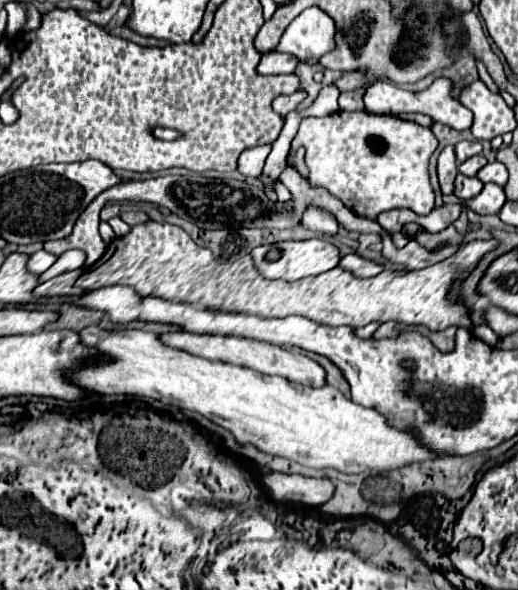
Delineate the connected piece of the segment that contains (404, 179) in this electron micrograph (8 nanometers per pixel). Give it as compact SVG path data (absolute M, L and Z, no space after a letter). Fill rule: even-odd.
M333 112L329 118L303 118L299 124L299 130L293 138L293 144L299 144L305 148L305 166L309 168L309 184L325 188L331 196L341 200L353 214L369 220L377 220L381 212L389 212L395 208L407 208L415 214L429 214L435 206L435 194L429 182L429 158L437 150L439 142L435 134L419 126L417 122L403 120L397 116L385 116L385 114L367 114L363 112ZM355 132L355 166L353 160L347 160L347 166L353 168L355 180L345 180L345 156L353 156L353 144L345 144L345 134Z

